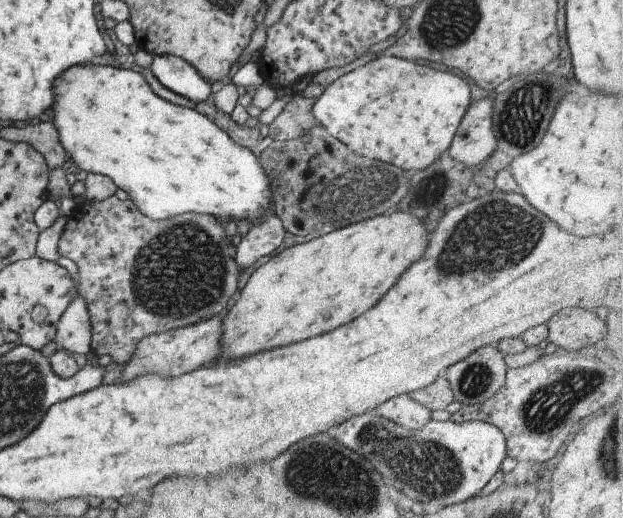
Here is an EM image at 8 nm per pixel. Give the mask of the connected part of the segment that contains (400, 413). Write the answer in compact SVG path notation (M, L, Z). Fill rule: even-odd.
M407 394L395 396L375 408L374 415L407 428L419 428L427 422L427 410Z

